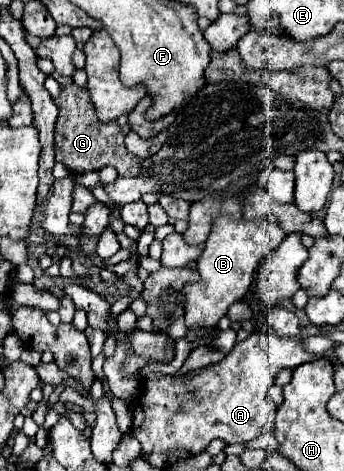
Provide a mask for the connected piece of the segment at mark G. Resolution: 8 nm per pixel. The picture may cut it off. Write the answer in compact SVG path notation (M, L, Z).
M62 86L60 96L54 100L58 106L56 120L56 162L62 162L70 174L78 176L90 170L100 170L104 166L114 166L120 176L140 174L142 160L130 154L122 142L122 130L118 122L102 124L98 122L90 94L80 86Z

